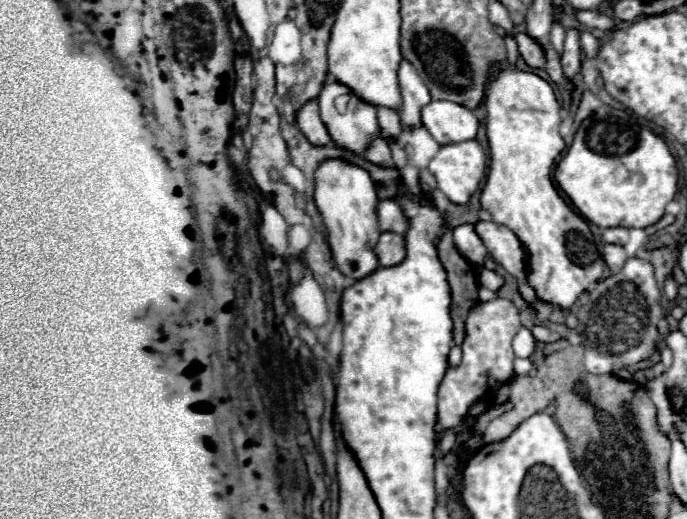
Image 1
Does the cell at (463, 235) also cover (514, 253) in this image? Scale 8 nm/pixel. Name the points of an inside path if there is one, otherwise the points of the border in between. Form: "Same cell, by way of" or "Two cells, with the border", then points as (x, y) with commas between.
Two cells, with the border (474, 225), (474, 230), (476, 231), (476, 234), (480, 236), (482, 242), (484, 243), (484, 246), (487, 248), (487, 251), (489, 252), (488, 256)

